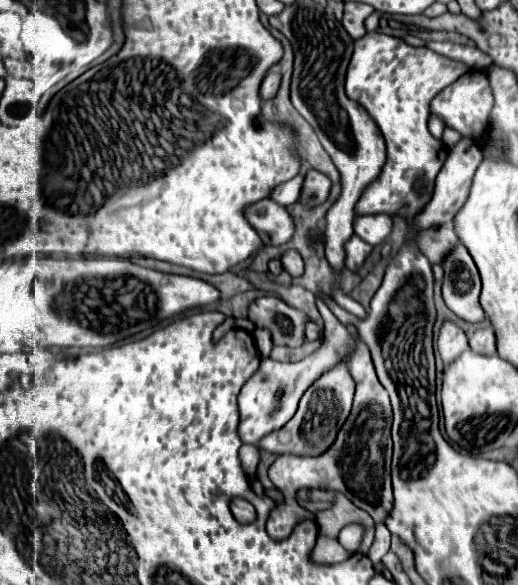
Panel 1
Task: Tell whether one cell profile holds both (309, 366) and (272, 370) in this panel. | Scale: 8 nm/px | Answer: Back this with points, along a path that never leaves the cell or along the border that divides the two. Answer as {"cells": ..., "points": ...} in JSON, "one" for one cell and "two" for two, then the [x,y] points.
{"cells":"one","points":[[290,372]]}

